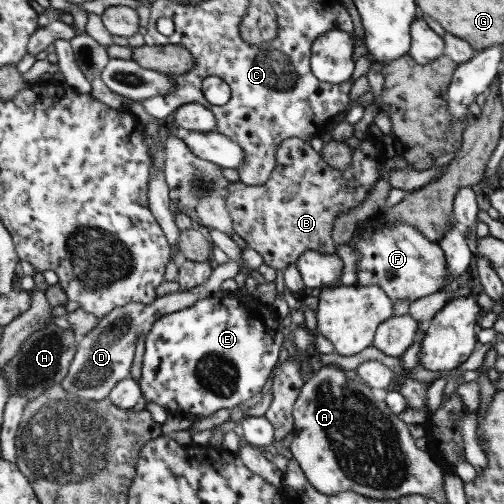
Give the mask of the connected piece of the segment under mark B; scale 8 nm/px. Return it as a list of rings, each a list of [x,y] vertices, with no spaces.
[[[366,133],[361,140],[352,140],[348,143],[352,148],[352,162],[349,168],[345,171],[330,168],[322,161],[322,158],[310,148],[309,142],[292,137],[291,139],[282,141],[281,145],[277,148],[275,168],[273,168],[269,179],[263,185],[248,186],[242,184],[240,181],[233,183],[229,182],[229,186],[227,186],[228,194],[225,198],[225,209],[227,210],[227,213],[229,213],[229,217],[231,217],[231,228],[235,234],[238,234],[245,241],[247,247],[257,251],[257,253],[263,257],[263,264],[269,265],[269,267],[273,268],[275,271],[284,271],[284,268],[289,264],[295,263],[296,258],[306,250],[313,249],[317,252],[329,255],[334,253],[333,241],[331,241],[330,235],[333,228],[333,221],[335,221],[336,217],[341,212],[348,212],[349,208],[354,208],[365,199],[365,196],[368,196],[371,187],[373,187],[379,179],[377,164],[380,164],[380,161],[384,157],[381,141],[375,137],[367,137]]]

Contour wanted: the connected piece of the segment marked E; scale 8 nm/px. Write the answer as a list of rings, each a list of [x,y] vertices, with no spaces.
[[[227,294],[197,300],[187,308],[159,316],[159,320],[155,320],[149,332],[145,334],[141,374],[138,380],[141,396],[145,404],[149,401],[155,402],[169,414],[183,412],[203,417],[223,408],[230,410],[260,392],[277,362],[281,342],[283,335],[279,320],[275,324],[275,313],[270,306],[255,299],[237,302],[235,296]]]

